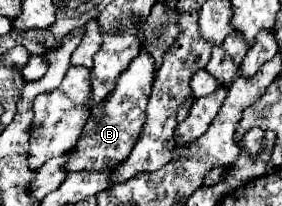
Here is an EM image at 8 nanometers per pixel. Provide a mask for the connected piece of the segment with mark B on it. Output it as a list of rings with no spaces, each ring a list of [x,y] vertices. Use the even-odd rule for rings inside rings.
[[[139,53],[133,63],[127,67],[127,71],[121,73],[115,89],[107,95],[105,101],[97,103],[91,109],[91,115],[83,127],[83,133],[79,135],[79,141],[75,145],[75,151],[71,153],[71,159],[65,163],[65,171],[111,171],[119,163],[127,159],[127,153],[135,147],[135,141],[139,139],[139,133],[147,119],[147,101],[151,95],[155,75],[155,63],[153,57],[147,53]]]

